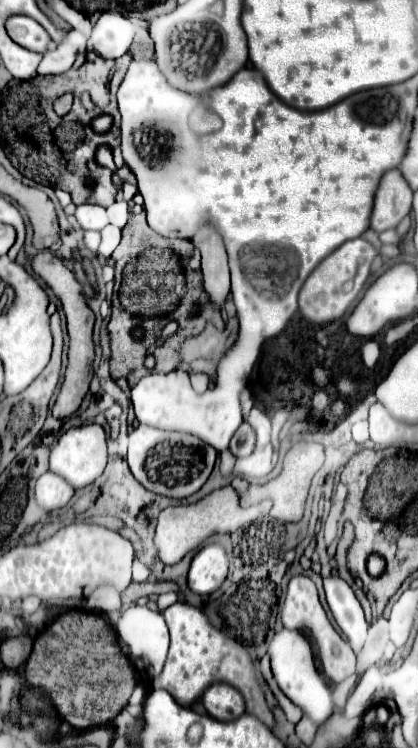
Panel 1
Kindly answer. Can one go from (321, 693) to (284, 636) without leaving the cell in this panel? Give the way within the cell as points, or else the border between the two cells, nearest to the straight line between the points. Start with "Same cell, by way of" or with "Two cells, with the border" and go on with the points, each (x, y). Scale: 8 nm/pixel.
Same cell, by way of (294, 666)

